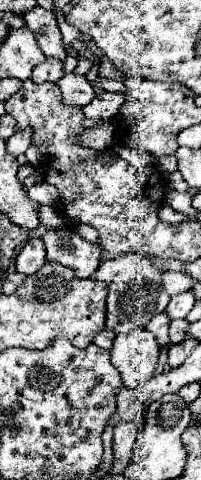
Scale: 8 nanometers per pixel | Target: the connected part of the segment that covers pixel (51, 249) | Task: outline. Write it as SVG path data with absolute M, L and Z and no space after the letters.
M71 229L47 231L43 235L47 259L57 261L69 269L75 269L77 279L91 277L101 263L101 249L95 243L87 243Z

